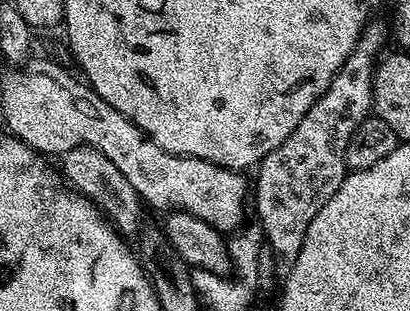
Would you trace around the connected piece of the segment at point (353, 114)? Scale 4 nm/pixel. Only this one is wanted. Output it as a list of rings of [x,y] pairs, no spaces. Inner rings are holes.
[[[366,21],[351,56],[347,56],[329,87],[315,104],[311,104],[303,120],[295,124],[295,132],[291,132],[291,136],[287,136],[287,140],[283,140],[283,144],[279,144],[279,148],[256,167],[255,194],[257,190],[260,229],[282,267],[295,264],[311,220],[319,216],[319,208],[323,208],[323,204],[335,196],[339,184],[343,184],[347,173],[345,147],[359,124],[374,113],[373,71],[386,49],[385,41],[390,41],[390,38],[386,23],[384,26],[381,22]]]

